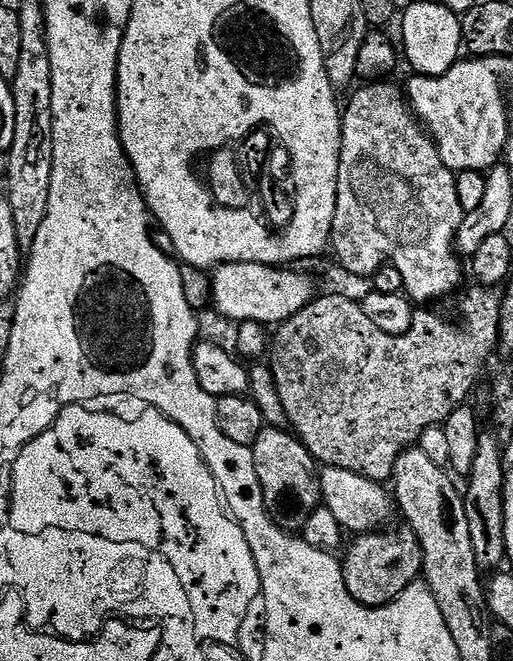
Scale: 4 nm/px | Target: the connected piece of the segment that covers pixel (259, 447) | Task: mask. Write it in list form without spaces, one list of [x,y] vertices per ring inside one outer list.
[[[265,426],[251,449],[254,470],[258,470],[258,482],[262,486],[262,498],[270,518],[283,532],[303,533],[310,514],[314,514],[314,510],[322,504],[316,461],[302,441],[283,428]]]

